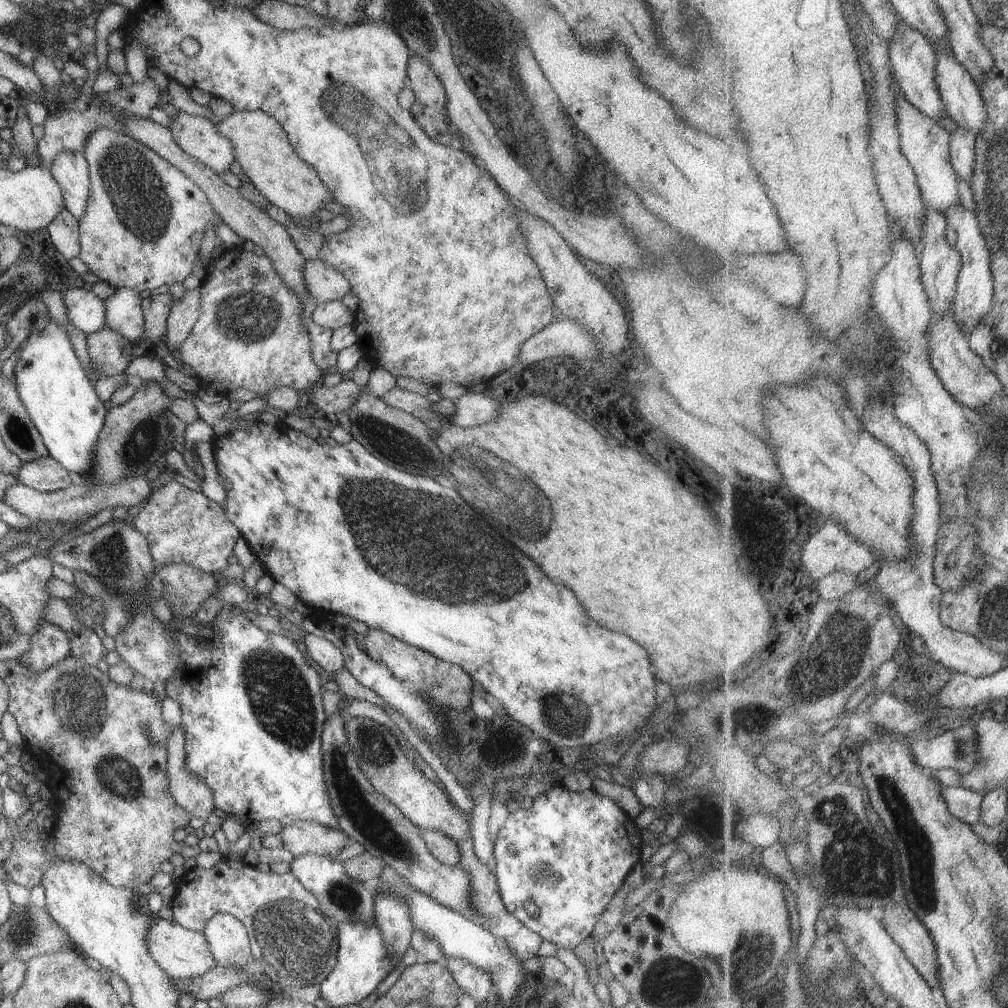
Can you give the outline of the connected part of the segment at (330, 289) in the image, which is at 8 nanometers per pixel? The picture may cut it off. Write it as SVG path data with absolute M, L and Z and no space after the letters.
M319 256L303 260L303 282L308 294L318 303L339 300L350 290L349 282L333 266L325 264Z

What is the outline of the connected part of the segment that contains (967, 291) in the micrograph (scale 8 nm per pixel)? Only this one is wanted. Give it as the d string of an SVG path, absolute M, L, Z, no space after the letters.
M960 203L953 206L947 216L949 226L954 229L958 239L956 240L956 248L961 254L964 261L964 267L961 268L961 273L957 282L957 295L954 299L955 320L958 326L961 326L965 336L971 336L975 330L983 325L985 316L993 310L993 294L994 282L993 274L991 274L991 254L989 248L985 244L985 238L980 228L980 221L975 212L967 210L965 206Z

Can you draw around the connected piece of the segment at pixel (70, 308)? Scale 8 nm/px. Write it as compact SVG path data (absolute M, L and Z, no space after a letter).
M71 288L62 294L71 324L85 335L99 331L105 325L105 304L85 288Z

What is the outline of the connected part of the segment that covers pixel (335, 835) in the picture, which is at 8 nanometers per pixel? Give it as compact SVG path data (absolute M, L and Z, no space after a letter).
M297 820L283 826L276 837L281 840L283 849L289 851L293 857L307 853L332 857L350 843L342 831L337 832L321 824Z

